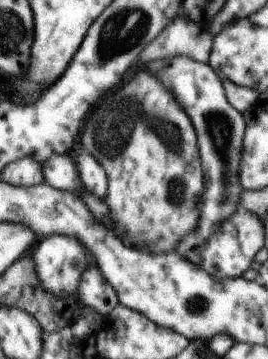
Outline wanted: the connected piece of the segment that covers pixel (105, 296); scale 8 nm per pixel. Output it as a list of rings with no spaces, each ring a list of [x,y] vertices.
[[[86,268],[79,282],[80,302],[92,306],[102,316],[107,316],[118,306],[118,298],[114,288],[104,280],[102,272],[94,268]]]

